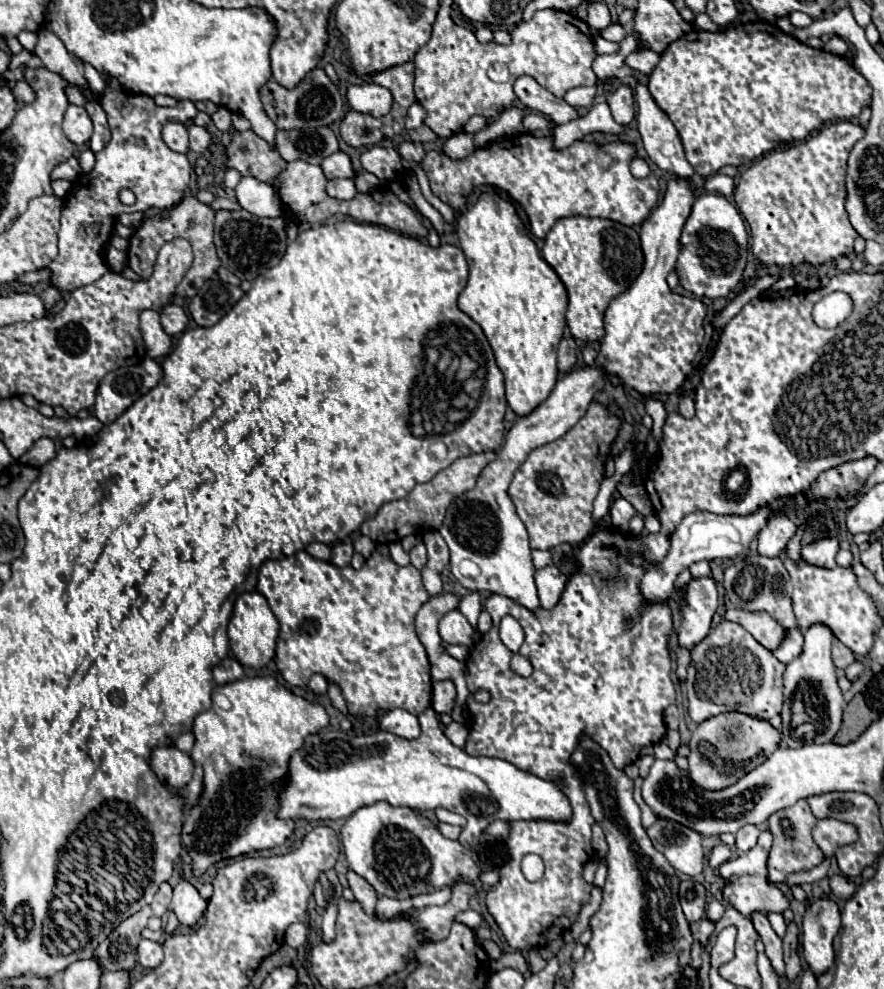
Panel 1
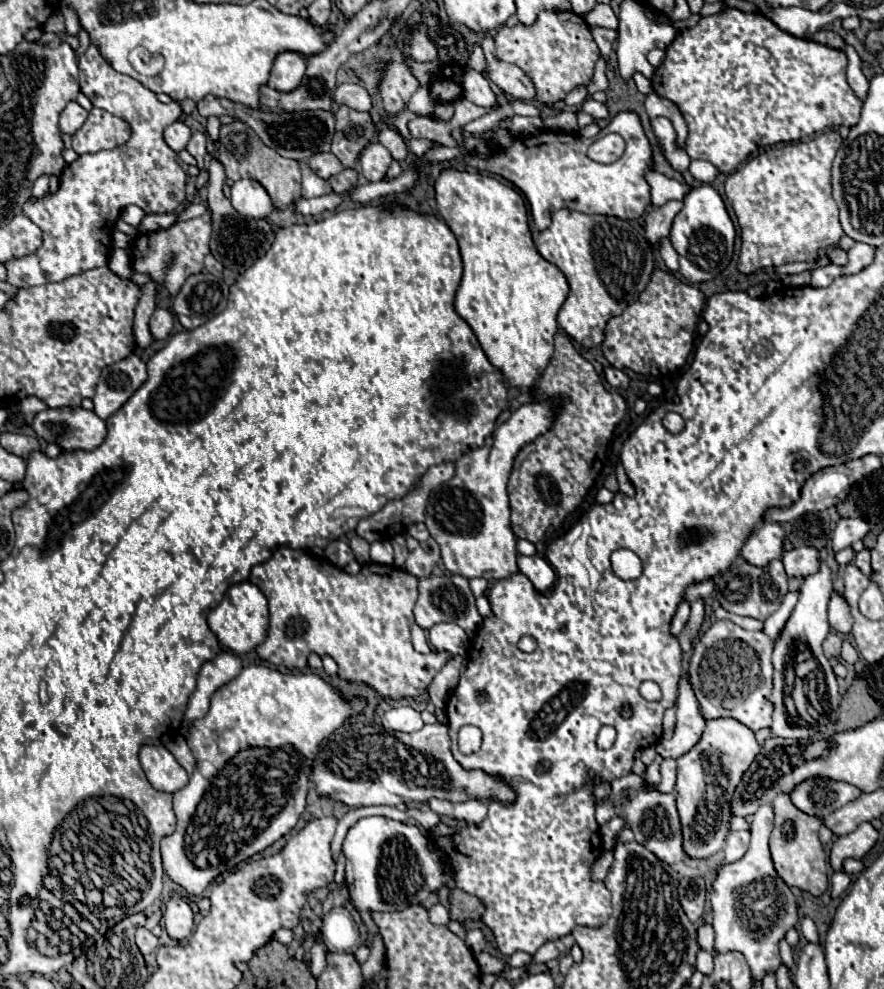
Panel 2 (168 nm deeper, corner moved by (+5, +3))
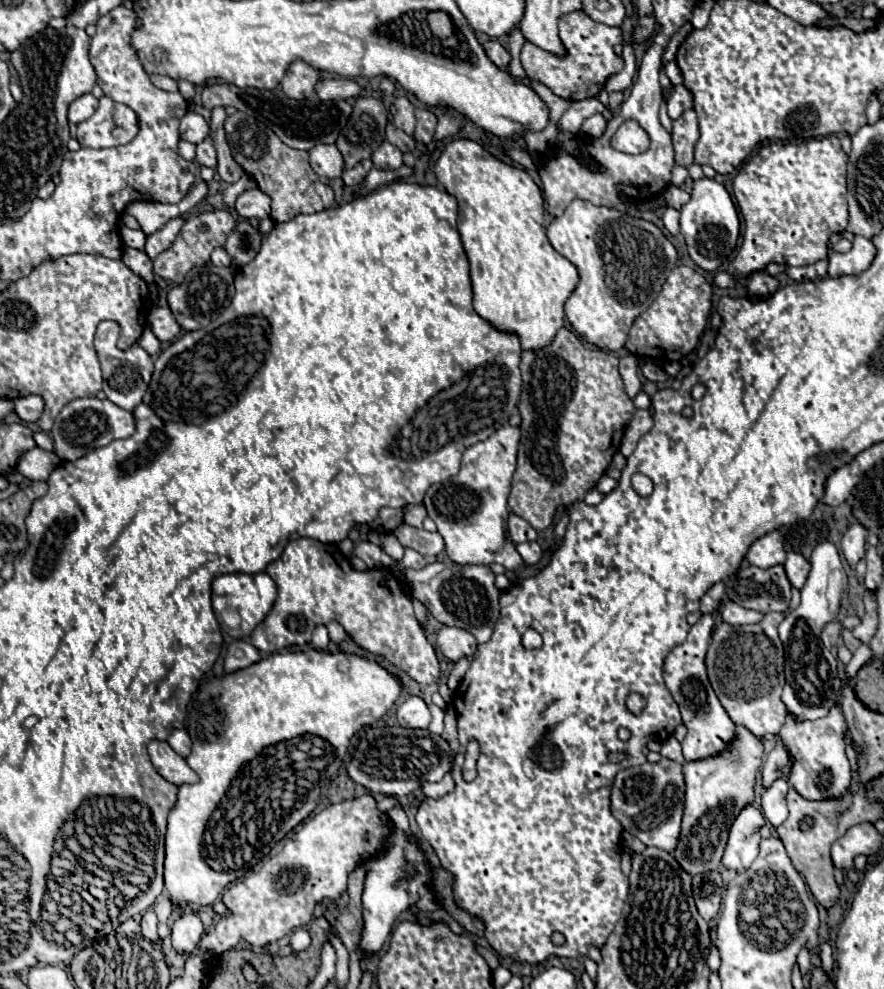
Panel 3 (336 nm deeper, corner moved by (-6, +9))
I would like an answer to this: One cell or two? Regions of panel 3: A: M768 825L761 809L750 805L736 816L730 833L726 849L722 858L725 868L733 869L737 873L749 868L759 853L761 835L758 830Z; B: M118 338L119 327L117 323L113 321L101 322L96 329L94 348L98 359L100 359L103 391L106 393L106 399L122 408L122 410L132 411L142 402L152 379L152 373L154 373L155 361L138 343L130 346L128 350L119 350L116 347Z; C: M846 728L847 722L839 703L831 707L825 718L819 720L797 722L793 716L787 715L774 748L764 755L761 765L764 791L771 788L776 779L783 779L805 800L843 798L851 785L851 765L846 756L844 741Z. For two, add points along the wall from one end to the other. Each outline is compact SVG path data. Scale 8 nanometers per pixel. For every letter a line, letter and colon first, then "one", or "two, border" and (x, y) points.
A: one
B: one
C: two, border (777, 738), (786, 746), (793, 758), (787, 779)

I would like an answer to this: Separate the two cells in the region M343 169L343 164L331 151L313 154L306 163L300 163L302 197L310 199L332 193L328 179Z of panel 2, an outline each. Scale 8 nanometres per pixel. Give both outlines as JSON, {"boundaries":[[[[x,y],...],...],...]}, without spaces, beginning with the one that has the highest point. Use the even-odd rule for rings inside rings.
{"boundaries":[[[[331,151],[313,154],[313,157],[309,158],[306,163],[317,176],[324,178],[324,180],[332,178],[333,175],[340,174],[344,169],[339,158],[334,156]]],[[[300,163],[302,172],[302,197],[306,199],[324,196],[332,193],[332,186],[309,168],[307,163]]]]}

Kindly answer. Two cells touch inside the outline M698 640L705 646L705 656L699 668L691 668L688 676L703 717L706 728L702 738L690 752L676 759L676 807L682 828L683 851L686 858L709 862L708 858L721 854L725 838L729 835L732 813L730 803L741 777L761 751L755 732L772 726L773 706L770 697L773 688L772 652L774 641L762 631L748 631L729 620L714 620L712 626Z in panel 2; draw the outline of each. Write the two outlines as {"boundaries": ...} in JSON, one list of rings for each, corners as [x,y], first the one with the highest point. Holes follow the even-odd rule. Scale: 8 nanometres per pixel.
{"boundaries":[[[[714,620],[698,640],[705,646],[705,656],[701,658],[699,668],[688,671],[688,676],[703,717],[706,720],[733,718],[753,733],[770,728],[774,641],[765,632],[744,630],[729,620]]],[[[718,718],[706,720],[706,728],[702,738],[693,746],[690,752],[676,759],[676,784],[674,794],[676,795],[676,807],[679,813],[682,828],[683,851],[686,858],[693,860],[703,860],[709,862],[708,858],[721,854],[724,848],[725,838],[729,835],[729,824],[731,824],[732,813],[730,813],[730,803],[734,790],[741,781],[741,777],[755,760],[761,751],[761,745],[755,738],[755,734],[743,726],[741,722],[733,718]]]]}

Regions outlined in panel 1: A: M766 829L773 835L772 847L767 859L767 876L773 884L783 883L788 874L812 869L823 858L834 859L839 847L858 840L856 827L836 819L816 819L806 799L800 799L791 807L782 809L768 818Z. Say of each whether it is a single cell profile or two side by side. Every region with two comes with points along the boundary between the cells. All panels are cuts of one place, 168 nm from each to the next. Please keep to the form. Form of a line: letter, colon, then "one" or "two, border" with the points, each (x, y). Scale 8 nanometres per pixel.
A: two, border (819, 819), (812, 827), (810, 833), (813, 842), (821, 851), (823, 857)

